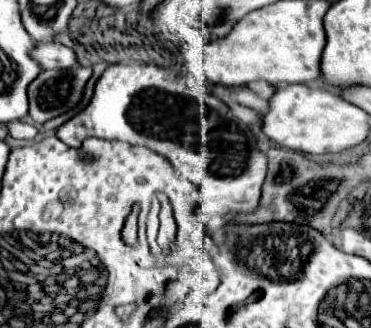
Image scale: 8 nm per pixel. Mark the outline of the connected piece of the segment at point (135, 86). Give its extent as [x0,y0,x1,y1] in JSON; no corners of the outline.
[57,63,267,211]

